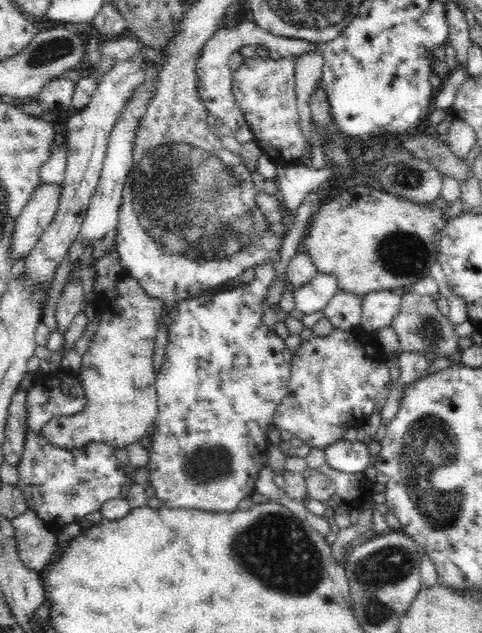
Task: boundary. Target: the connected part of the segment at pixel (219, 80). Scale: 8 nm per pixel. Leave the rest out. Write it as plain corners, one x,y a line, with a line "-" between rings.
245,16
240,17
234,25
228,25
224,29
220,28
206,41
203,50
200,52
200,57
197,59
195,69
198,98
210,114
224,123
225,131
232,133
241,145
254,139
254,137
248,121
236,105
232,92
233,74
230,66
228,66
228,61
230,61
230,55
244,45
262,46
267,50
277,51
282,58
291,59
292,61
296,61
298,57
302,57
310,51
320,51
320,46
314,42
278,37
262,29
256,22
247,19

